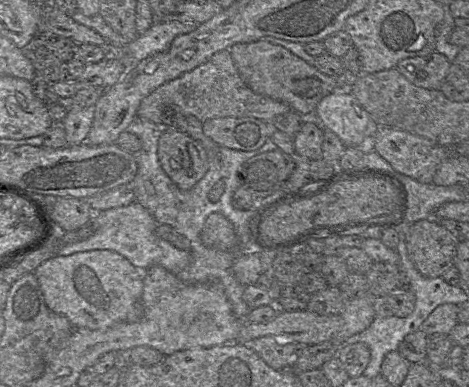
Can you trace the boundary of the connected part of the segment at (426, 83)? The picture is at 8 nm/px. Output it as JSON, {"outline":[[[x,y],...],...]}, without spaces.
{"outline":[[[434,51],[426,56],[405,58],[397,64],[399,72],[412,84],[430,90],[441,90],[451,62]]]}

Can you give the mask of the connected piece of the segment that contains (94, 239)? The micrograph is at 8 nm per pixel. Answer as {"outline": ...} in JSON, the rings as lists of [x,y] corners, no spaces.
{"outline":[[[137,201],[128,206],[95,212],[92,217],[93,235],[65,246],[58,255],[68,256],[90,250],[112,250],[127,258],[137,268],[161,266],[173,274],[178,274],[191,263],[190,251],[177,249],[159,238],[156,235],[157,225],[154,217]]]}

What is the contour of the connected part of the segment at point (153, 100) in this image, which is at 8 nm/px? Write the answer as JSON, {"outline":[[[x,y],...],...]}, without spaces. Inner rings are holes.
{"outline":[[[222,50],[206,63],[165,83],[145,97],[138,108],[137,117],[166,128],[171,112],[192,115],[202,123],[220,117],[256,118],[269,122],[290,110],[287,104],[252,91],[241,78],[229,50]]]}

